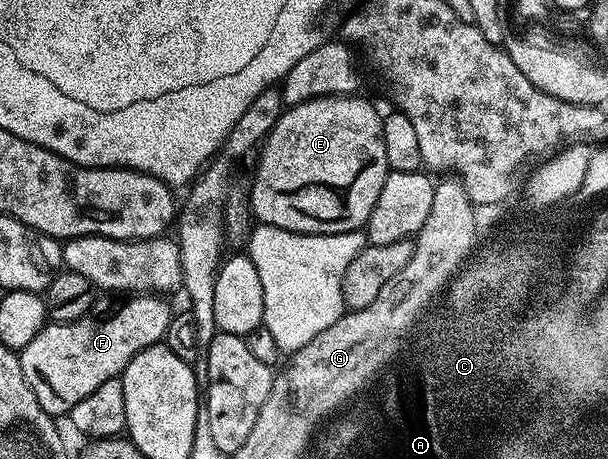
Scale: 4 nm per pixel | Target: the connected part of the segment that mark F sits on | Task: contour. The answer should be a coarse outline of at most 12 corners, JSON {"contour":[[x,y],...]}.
{"contour":[[134,294],[47,323],[21,349],[49,416],[67,415],[165,337],[172,308]]}

